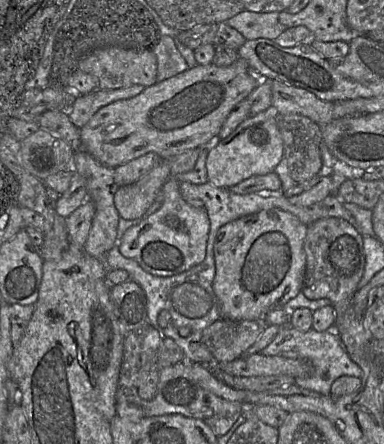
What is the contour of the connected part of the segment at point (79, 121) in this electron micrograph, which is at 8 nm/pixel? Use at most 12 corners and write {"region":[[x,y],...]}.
{"region":[[142,85],[76,94],[67,112],[78,129],[103,106],[134,97]]}

